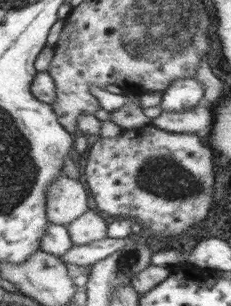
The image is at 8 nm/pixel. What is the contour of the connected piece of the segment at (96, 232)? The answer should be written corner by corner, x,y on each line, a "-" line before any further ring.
87,209
66,227
74,245
89,245
106,237
108,225
101,216
102,214

